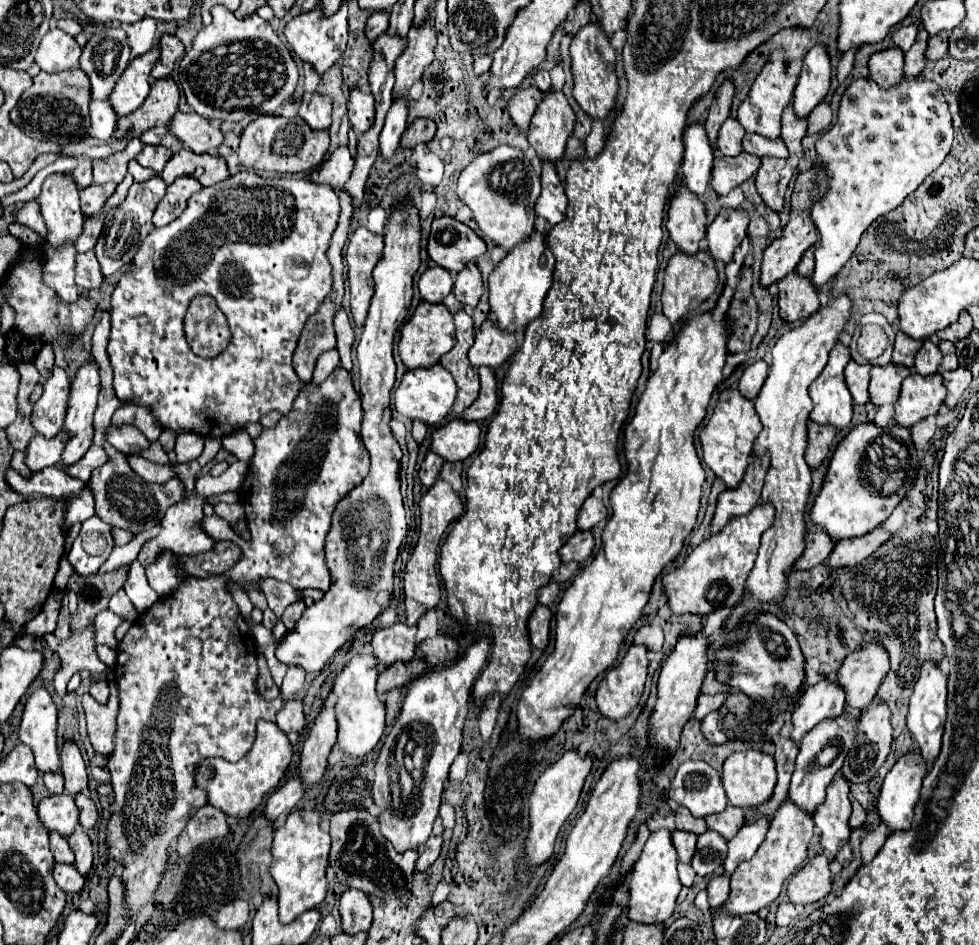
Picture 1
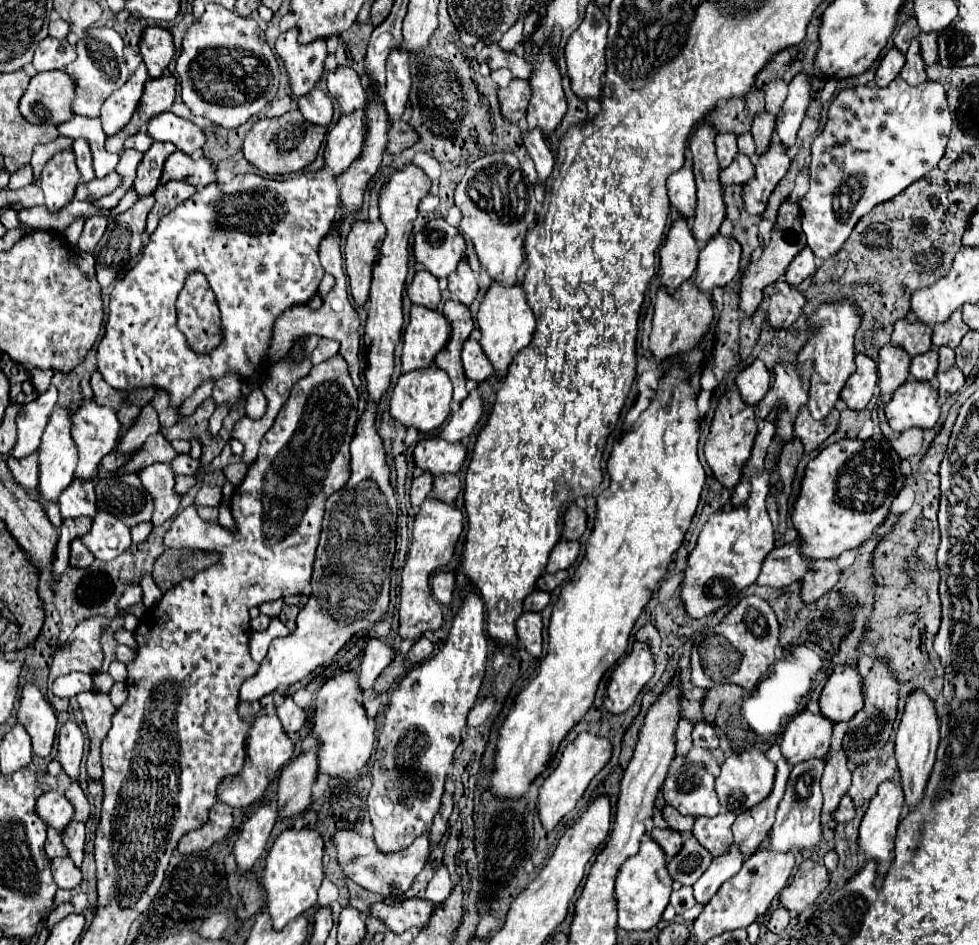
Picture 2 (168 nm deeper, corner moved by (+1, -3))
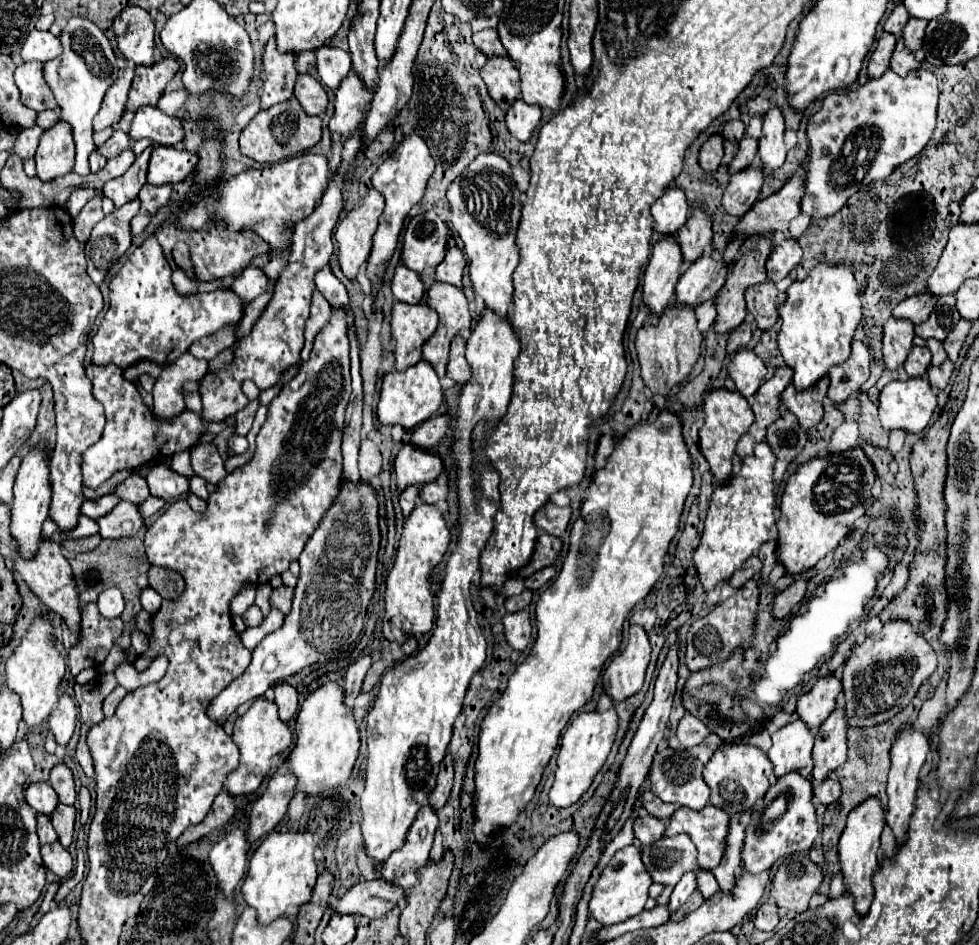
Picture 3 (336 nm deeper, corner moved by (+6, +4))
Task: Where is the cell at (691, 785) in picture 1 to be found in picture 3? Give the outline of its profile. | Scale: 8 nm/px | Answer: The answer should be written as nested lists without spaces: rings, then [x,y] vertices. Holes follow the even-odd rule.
[[[658,748],[652,760],[652,770],[650,770],[650,782],[652,788],[650,792],[656,794],[662,802],[674,802],[692,810],[702,810],[708,804],[710,788],[702,780],[702,762],[694,758],[688,750],[674,750],[674,748]]]

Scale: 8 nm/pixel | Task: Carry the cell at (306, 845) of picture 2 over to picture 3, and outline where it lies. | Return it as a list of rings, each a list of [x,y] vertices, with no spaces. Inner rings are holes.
[[[270,832],[254,850],[242,884],[242,894],[246,904],[256,910],[260,924],[266,926],[284,916],[290,906],[298,908],[310,900],[318,876],[314,848],[316,842],[312,832]]]

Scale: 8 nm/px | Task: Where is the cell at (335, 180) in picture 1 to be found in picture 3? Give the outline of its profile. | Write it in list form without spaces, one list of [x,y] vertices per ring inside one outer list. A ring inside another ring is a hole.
[[[352,70],[344,80],[340,82],[340,88],[336,90],[336,110],[330,120],[330,132],[338,136],[352,136],[356,132],[356,124],[364,118],[368,112],[368,106],[372,102],[372,92],[364,88],[364,80],[356,76]]]

